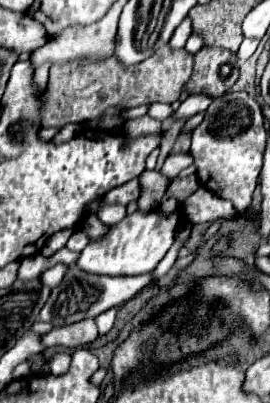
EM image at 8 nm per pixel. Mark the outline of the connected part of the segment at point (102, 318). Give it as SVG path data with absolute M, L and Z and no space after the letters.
M111 308L110 310L102 313L97 318L97 327L99 335L104 335L111 330L114 325L116 315L120 308Z

